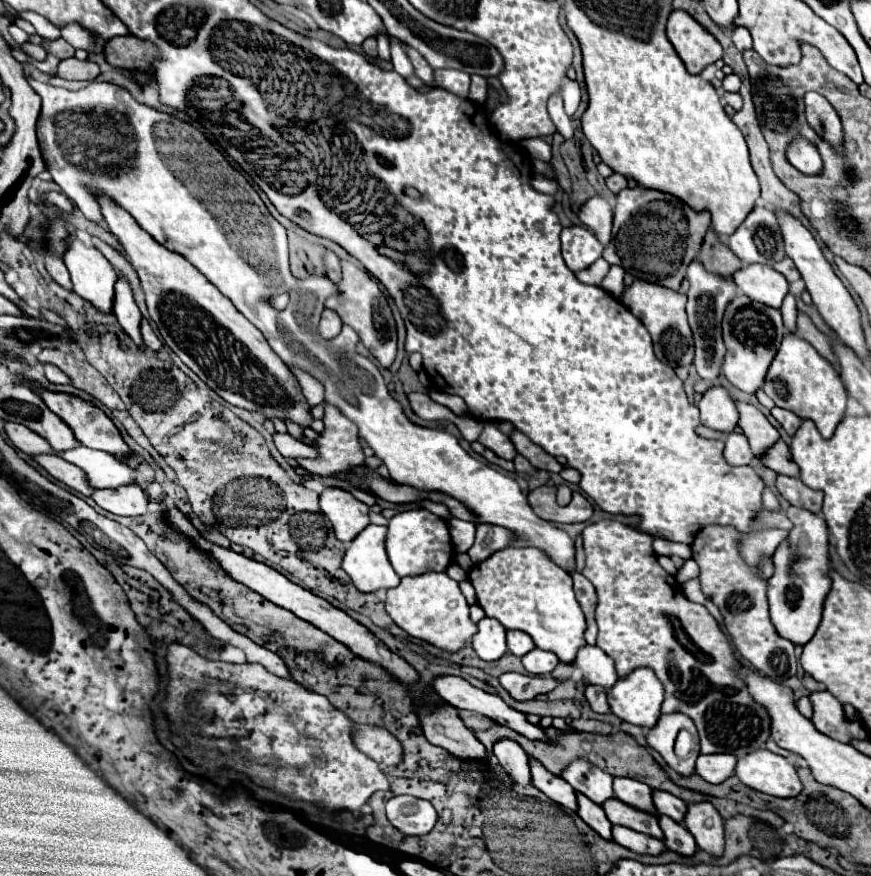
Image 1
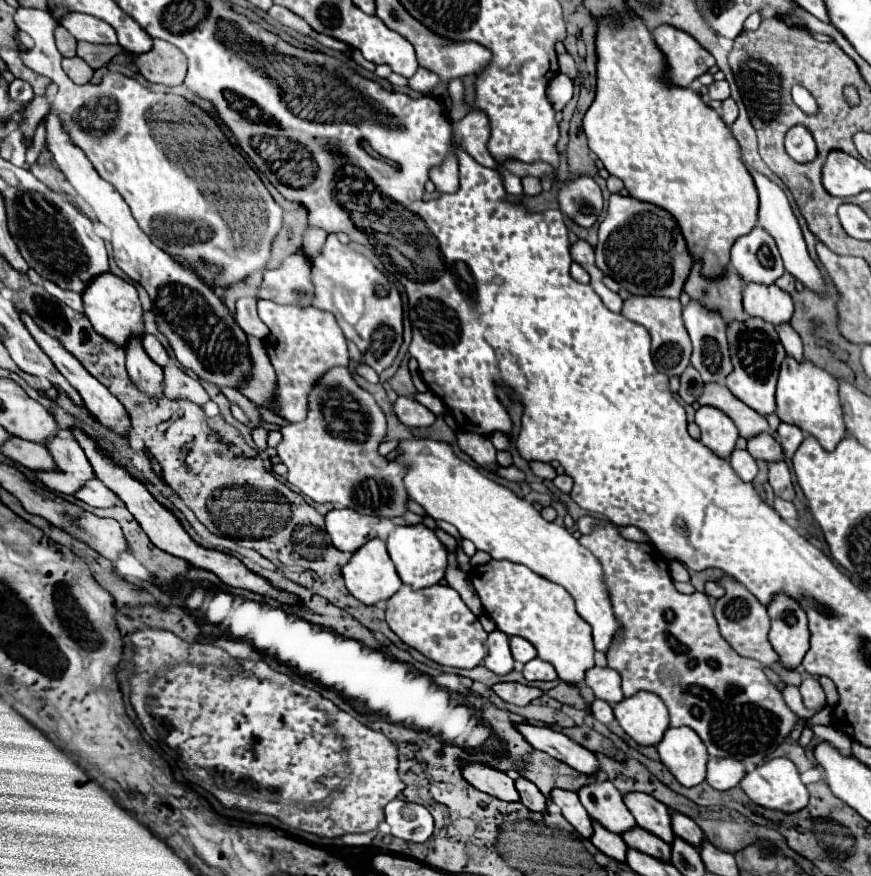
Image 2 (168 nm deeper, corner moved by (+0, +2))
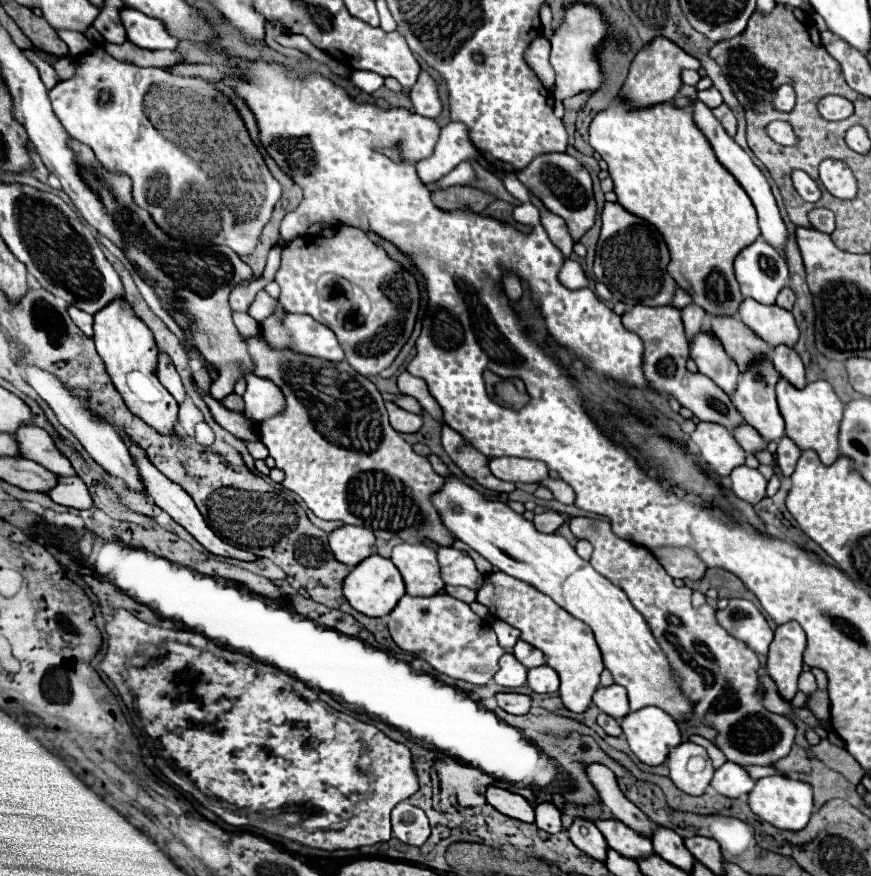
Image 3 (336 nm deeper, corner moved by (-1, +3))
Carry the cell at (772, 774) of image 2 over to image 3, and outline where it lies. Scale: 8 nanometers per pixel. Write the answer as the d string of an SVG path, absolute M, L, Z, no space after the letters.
M767 776L765 780L757 780L753 792L749 794L749 806L753 814L757 814L761 820L769 822L771 826L779 830L803 830L811 818L813 812L813 792L807 782L793 780L789 776Z

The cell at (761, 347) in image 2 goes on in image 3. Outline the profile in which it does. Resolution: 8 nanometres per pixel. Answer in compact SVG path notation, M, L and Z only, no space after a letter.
M765 360L765 364L753 364L753 368L749 368L749 372L745 372L745 376L739 378L737 392L731 396L731 402L735 404L737 412L743 416L745 424L753 426L767 444L777 442L785 436L783 420L781 420L781 414L779 414L779 408L777 408L777 402L775 402L777 380L779 380L779 374L773 368L771 360Z

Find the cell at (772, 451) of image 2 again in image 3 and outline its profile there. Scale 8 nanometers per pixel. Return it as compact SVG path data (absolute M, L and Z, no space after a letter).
M741 424L737 428L733 428L733 436L735 440L741 444L741 448L745 452L755 452L755 450L763 450L767 444L761 440L761 436L757 436L755 428L749 428L747 424Z

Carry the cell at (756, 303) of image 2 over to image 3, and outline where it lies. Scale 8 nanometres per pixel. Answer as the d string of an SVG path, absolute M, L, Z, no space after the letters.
M745 298L739 308L739 318L773 348L781 344L793 348L799 340L799 328L795 324L795 318L791 312L785 312L783 308L763 306L755 300Z

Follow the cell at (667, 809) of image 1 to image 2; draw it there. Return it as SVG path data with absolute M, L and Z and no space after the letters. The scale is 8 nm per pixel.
M672 811L670 817L672 817L672 829L676 835L680 835L684 841L688 841L694 847L698 847L702 843L704 833L688 815L684 815L680 811Z

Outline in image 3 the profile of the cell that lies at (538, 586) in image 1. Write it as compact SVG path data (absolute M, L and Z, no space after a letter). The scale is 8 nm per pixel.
M503 572L489 574L485 578L483 588L477 592L477 602L487 606L493 616L517 628L521 632L521 640L545 654L547 664L561 678L559 696L567 710L581 714L591 706L591 698L599 688L599 676L605 670L605 664L593 632L587 624L581 624L577 618L569 616L563 608L553 604L549 596L537 592L535 588L529 588L529 584L521 584L519 580L505 576Z

